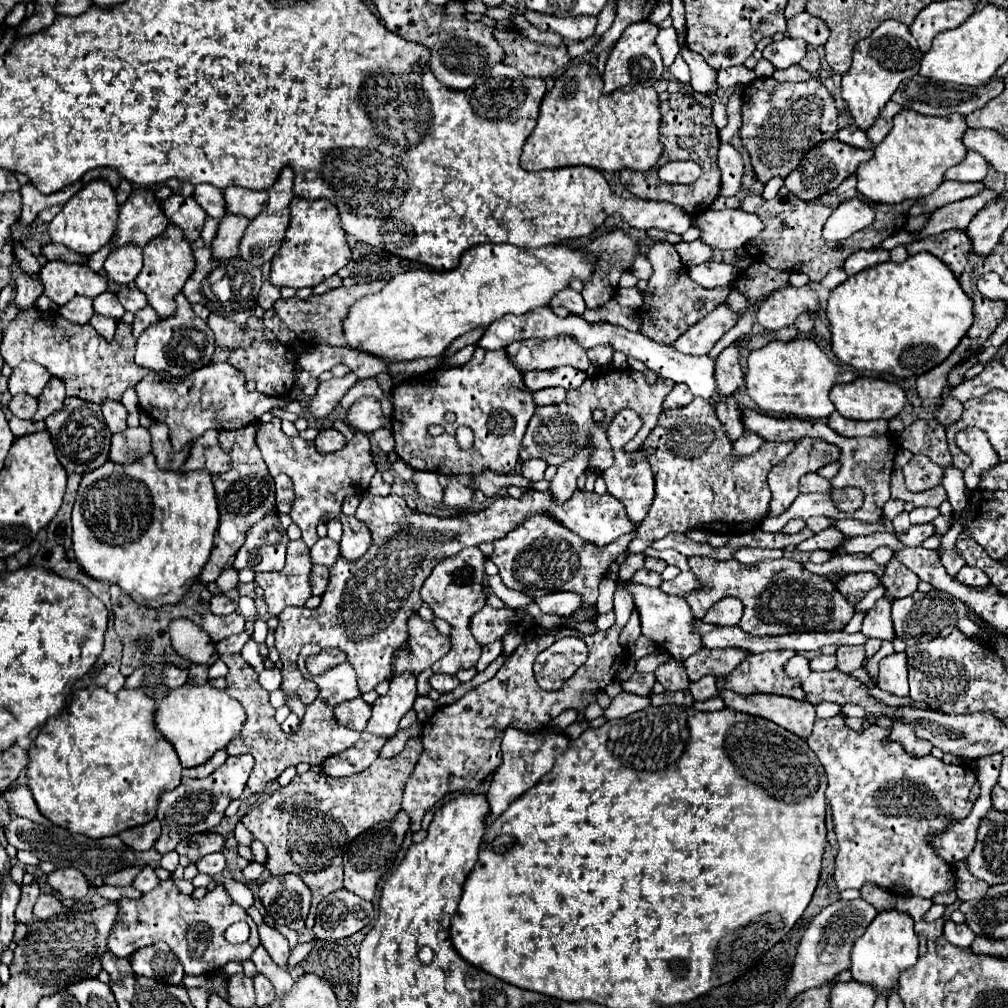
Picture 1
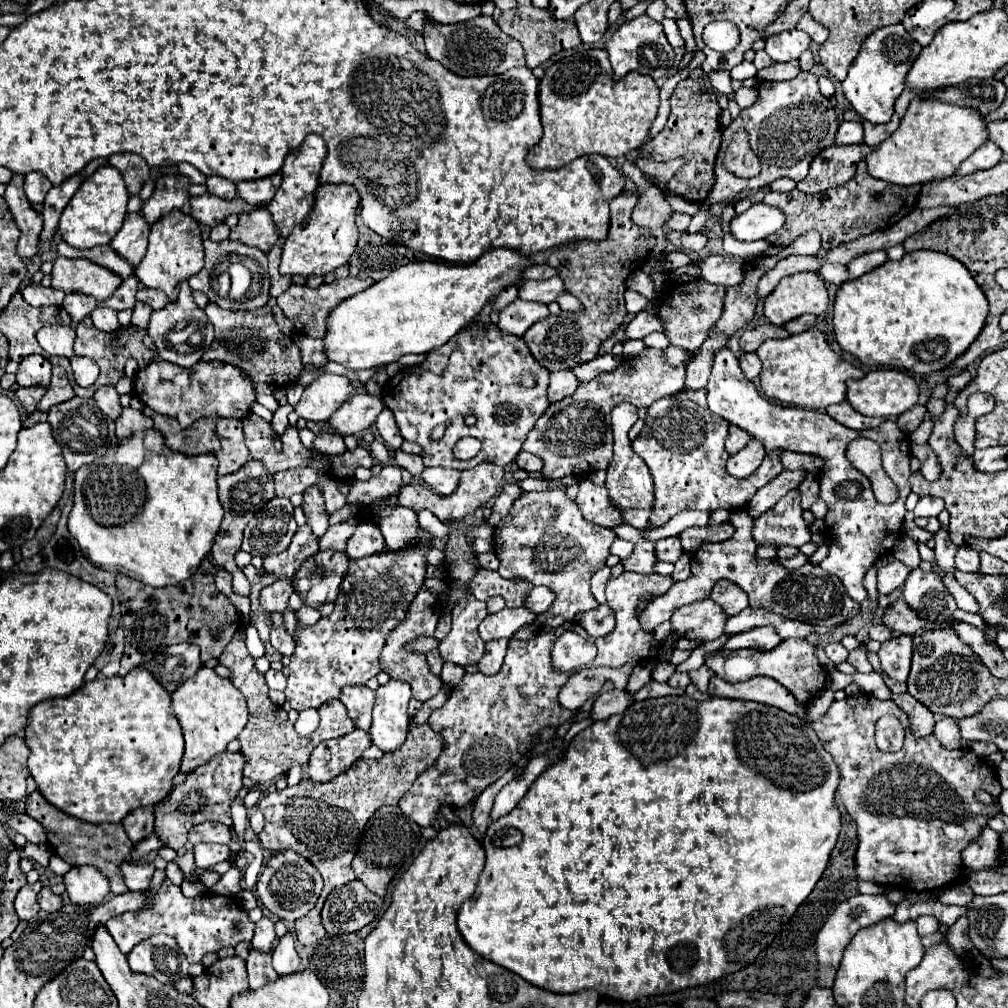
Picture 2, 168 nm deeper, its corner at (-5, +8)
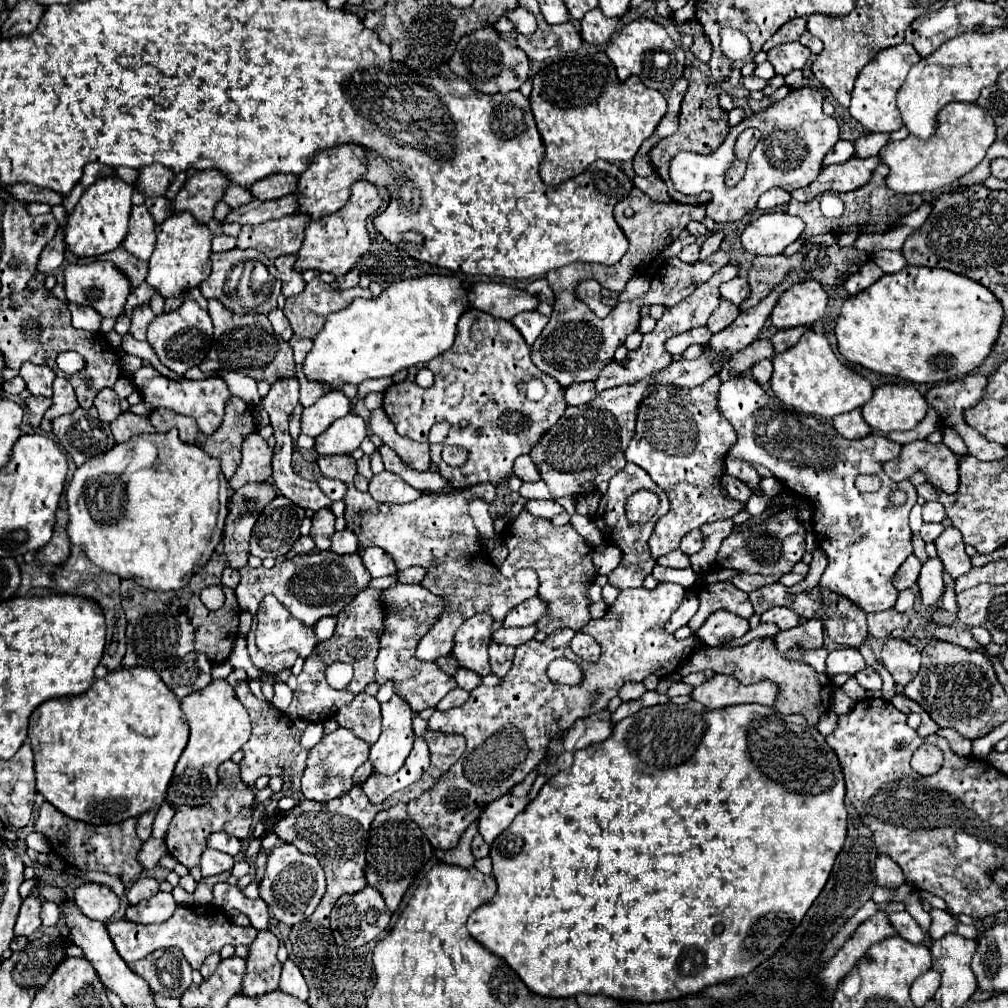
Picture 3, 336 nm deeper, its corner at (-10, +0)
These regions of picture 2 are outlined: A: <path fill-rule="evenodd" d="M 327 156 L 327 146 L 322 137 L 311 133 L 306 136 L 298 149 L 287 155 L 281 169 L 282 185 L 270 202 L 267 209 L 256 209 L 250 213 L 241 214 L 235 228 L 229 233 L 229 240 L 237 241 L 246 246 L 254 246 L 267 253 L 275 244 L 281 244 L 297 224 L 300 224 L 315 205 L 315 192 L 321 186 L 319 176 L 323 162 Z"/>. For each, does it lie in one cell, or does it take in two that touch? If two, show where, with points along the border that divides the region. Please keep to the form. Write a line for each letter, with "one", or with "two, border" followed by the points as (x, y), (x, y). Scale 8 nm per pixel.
A: two, border (266, 209), (273, 218), (274, 227), (278, 231), (280, 240)

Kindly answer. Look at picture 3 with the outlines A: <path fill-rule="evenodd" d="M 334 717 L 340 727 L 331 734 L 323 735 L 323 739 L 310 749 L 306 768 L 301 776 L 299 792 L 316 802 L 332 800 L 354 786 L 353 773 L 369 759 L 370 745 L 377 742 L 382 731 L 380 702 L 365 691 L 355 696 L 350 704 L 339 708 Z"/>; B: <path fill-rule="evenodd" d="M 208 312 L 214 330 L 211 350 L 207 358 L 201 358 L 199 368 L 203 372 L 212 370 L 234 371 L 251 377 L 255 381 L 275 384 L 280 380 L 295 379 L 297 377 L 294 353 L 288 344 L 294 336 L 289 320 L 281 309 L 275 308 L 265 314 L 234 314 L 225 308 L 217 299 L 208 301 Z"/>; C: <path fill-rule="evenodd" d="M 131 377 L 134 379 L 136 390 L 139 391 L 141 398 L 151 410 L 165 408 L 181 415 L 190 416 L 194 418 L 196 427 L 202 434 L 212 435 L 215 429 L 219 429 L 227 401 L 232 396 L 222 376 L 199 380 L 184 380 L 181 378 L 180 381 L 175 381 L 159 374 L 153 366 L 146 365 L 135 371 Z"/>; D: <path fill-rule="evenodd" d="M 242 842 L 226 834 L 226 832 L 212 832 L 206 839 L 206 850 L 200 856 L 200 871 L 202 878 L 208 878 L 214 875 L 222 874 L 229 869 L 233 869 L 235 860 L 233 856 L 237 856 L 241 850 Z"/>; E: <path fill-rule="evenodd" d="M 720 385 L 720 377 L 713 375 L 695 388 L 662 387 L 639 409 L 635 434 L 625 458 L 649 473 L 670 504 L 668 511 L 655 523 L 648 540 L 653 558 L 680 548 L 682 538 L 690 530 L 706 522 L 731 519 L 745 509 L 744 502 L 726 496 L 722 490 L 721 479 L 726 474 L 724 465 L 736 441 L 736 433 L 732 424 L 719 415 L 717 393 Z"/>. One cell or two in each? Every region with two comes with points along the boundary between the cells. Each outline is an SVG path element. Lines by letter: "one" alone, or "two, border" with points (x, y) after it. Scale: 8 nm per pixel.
A: two, border (340, 727), (350, 729), (370, 744)
B: two, border (268, 315), (267, 318), (272, 329), (287, 343)
C: one
D: two, border (206, 847), (224, 851), (232, 856)
E: one

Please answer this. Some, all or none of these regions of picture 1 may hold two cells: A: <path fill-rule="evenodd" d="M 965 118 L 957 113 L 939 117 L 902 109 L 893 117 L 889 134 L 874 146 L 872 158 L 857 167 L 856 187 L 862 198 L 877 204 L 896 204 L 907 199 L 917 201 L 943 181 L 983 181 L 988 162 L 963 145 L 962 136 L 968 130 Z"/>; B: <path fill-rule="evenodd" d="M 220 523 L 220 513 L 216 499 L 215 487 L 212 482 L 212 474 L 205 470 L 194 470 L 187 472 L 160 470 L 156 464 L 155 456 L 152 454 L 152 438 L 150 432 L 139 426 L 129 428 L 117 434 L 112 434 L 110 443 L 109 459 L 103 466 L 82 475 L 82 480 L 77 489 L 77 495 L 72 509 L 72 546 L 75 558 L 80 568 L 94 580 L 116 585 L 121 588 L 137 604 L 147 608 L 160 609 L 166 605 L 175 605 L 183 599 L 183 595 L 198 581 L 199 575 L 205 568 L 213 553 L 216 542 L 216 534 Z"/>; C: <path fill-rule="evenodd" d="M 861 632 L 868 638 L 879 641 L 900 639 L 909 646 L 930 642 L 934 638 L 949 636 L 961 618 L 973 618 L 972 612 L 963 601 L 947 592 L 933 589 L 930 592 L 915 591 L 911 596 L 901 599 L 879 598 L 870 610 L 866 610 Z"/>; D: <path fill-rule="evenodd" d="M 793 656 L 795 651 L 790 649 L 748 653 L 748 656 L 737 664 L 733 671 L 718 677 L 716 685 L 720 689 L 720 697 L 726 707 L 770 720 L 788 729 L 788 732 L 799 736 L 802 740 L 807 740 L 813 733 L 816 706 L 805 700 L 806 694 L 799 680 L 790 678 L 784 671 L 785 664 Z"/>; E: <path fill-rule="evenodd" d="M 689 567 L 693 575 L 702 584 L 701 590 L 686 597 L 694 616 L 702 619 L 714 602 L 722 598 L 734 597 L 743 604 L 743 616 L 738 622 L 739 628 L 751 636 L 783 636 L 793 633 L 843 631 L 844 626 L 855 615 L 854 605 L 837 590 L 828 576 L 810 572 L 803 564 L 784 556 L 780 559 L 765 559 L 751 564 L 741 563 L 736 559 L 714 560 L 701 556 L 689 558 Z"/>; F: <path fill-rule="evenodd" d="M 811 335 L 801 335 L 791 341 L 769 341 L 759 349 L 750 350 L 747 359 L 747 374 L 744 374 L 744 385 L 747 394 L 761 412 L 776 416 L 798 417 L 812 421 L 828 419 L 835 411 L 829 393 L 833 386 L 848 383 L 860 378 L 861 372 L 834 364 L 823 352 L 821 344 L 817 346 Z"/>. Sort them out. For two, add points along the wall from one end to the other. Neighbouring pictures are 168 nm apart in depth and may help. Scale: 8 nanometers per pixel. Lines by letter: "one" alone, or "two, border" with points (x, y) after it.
A: two, border (968, 151), (955, 165), (952, 165), (943, 174), (944, 180)
B: two, border (151, 453), (146, 453), (131, 463), (119, 464), (108, 461)
C: two, border (891, 600), (890, 619), (895, 638)
D: two, border (720, 691), (728, 689), (743, 695), (774, 693), (789, 698), (804, 699)
E: one
F: one

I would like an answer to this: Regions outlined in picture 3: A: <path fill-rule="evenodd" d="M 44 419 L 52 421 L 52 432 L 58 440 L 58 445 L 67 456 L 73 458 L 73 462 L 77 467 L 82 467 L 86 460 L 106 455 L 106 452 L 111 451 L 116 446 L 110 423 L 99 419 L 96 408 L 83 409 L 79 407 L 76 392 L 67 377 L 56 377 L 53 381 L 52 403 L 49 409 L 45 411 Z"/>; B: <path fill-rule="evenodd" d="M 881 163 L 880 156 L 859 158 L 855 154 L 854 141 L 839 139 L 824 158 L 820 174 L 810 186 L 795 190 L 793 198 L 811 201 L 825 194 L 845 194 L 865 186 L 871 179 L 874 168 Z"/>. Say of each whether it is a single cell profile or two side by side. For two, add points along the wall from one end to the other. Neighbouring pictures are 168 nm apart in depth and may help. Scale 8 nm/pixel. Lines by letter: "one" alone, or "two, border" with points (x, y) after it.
A: two, border (79, 407), (65, 414), (52, 421)
B: two, border (855, 154), (841, 163), (833, 163), (822, 167)

